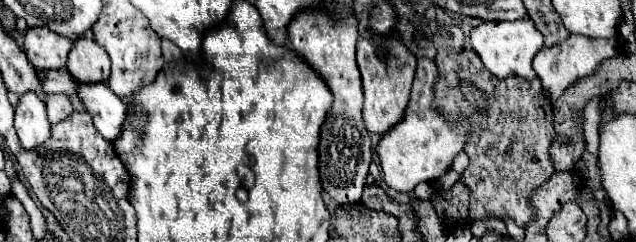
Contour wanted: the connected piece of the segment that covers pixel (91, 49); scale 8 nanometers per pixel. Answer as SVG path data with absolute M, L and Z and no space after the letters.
M91 38L75 40L75 44L69 52L67 70L69 70L69 74L73 74L73 78L77 78L77 82L107 84L109 68L111 68L109 56L105 54L105 50L101 50L101 46L97 46L95 40L91 40Z

